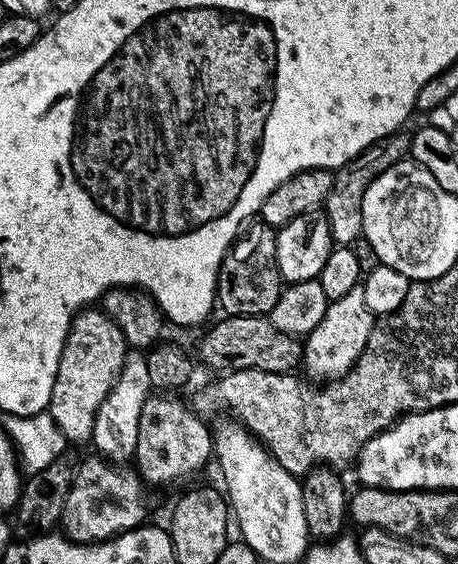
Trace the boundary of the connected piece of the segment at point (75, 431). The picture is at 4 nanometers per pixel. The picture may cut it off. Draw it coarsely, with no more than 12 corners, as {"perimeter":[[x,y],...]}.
{"perimeter":[[98,306],[70,323],[50,417],[71,444],[94,435],[128,345]]}

